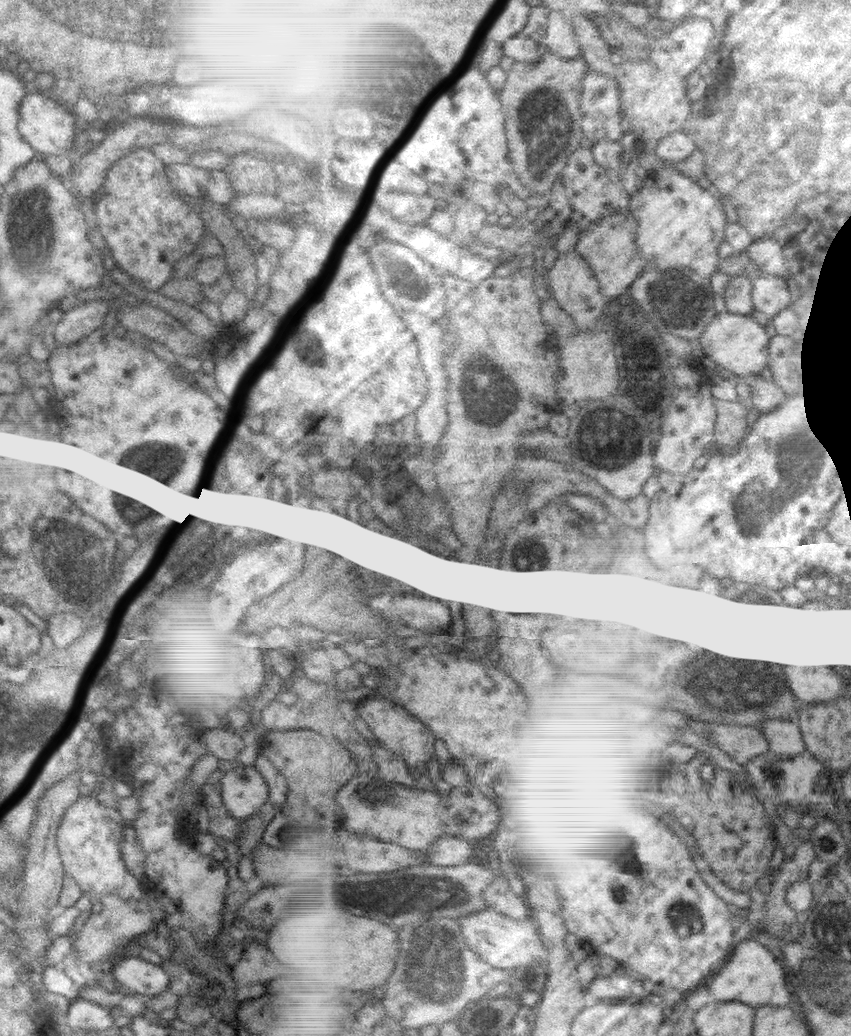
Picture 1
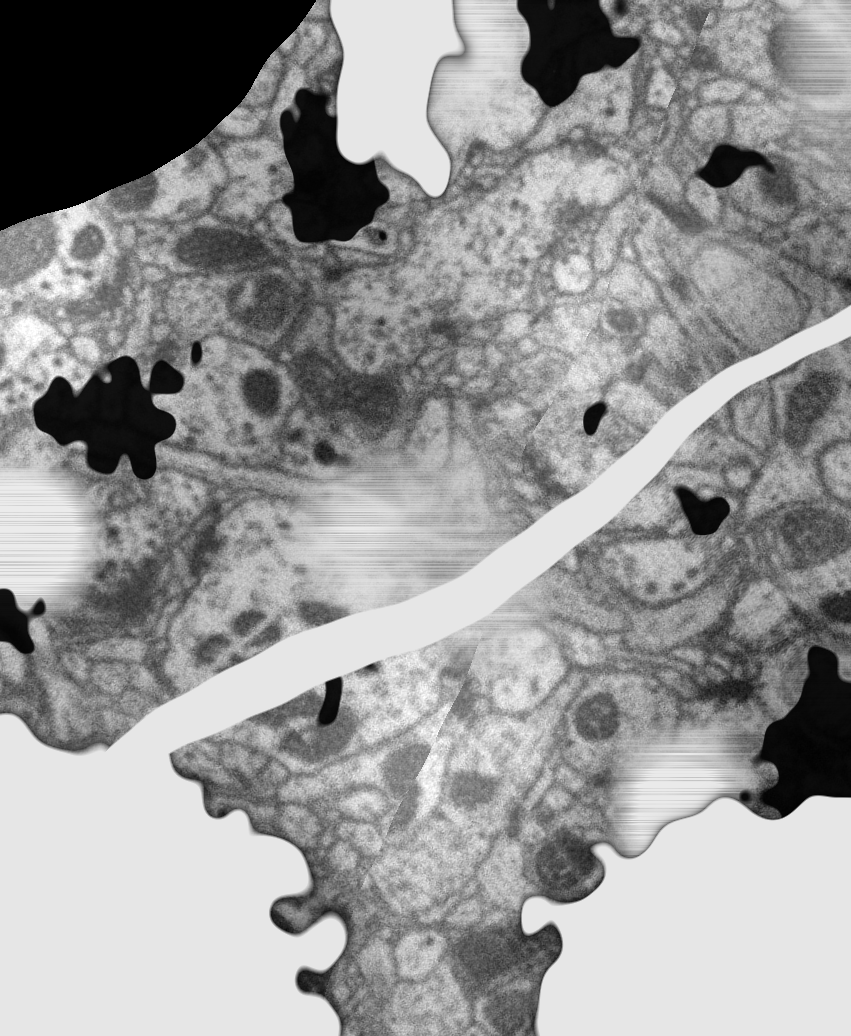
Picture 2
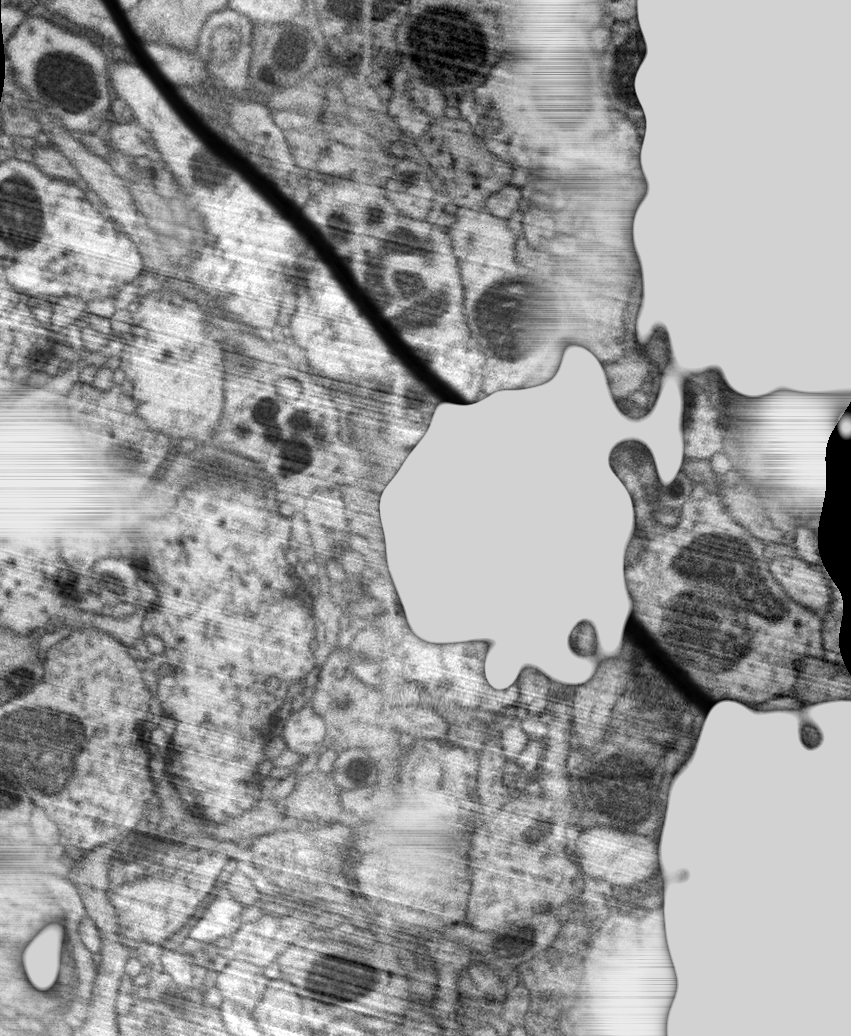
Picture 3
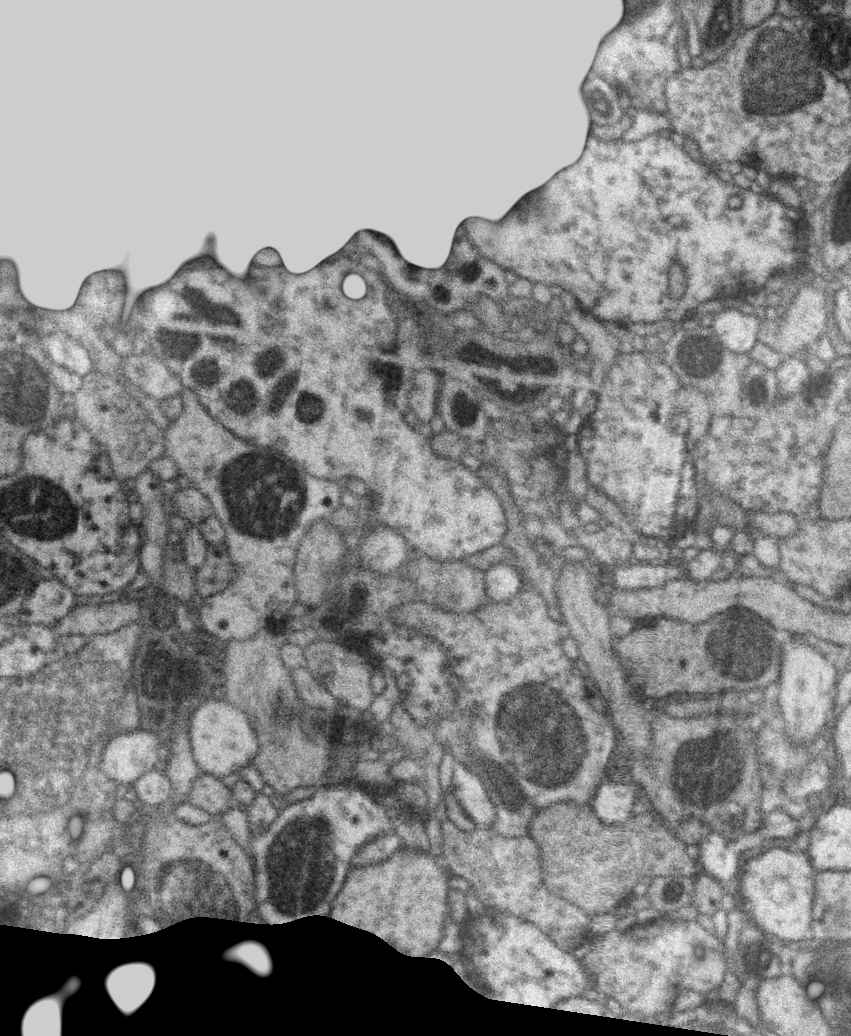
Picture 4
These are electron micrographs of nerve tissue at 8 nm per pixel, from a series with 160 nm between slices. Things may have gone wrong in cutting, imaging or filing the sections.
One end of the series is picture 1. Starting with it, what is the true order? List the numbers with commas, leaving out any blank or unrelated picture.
1, 2, 3, 4

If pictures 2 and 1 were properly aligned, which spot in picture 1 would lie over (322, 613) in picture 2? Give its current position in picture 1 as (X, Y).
(316, 360)

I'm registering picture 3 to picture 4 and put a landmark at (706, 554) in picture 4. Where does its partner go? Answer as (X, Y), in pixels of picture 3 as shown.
(540, 741)

